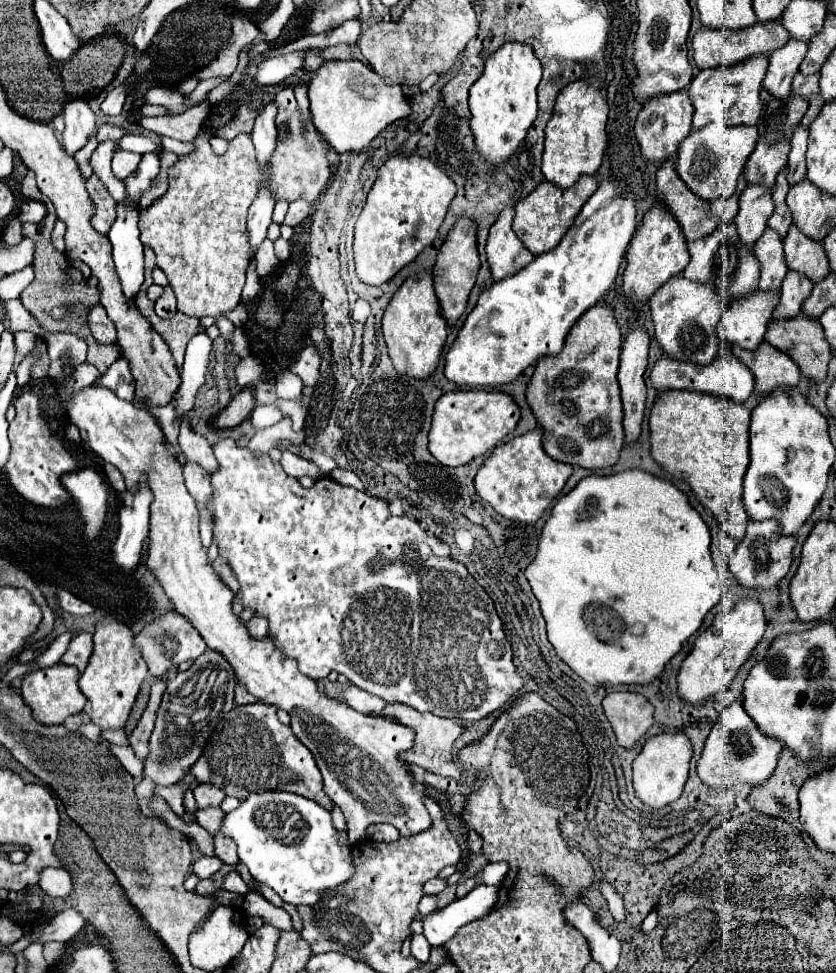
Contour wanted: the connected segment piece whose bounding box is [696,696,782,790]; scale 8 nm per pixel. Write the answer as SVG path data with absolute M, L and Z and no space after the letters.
M742 696L726 706L720 720L710 730L710 736L706 740L706 746L702 750L702 756L698 760L698 776L704 784L710 788L726 788L736 782L758 786L770 778L770 774L776 768L778 754L782 750L782 744L778 738L766 736L758 730L756 722L748 716L748 712L742 706Z

